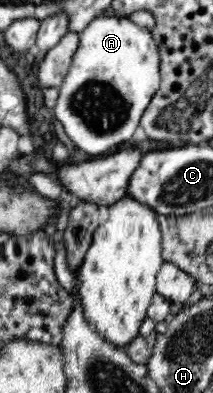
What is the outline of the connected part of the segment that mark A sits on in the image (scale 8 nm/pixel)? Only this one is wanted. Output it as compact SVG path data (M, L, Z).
M127 16L94 18L79 35L79 45L73 54L68 72L58 87L58 100L53 108L54 119L60 123L76 150L92 156L108 150L118 150L130 142L140 126L144 112L156 96L161 83L160 57L154 33L134 24Z

